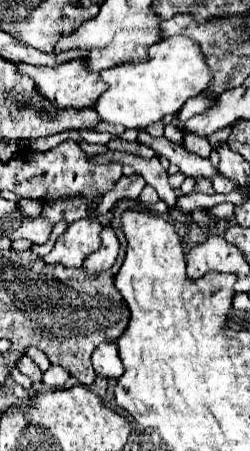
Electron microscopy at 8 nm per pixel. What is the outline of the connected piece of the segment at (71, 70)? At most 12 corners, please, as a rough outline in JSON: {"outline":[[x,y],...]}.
{"outline":[[79,59],[17,63],[55,109],[91,107],[107,89]]}

